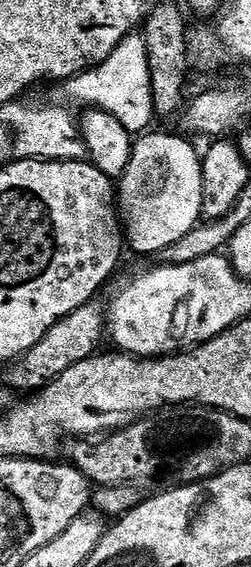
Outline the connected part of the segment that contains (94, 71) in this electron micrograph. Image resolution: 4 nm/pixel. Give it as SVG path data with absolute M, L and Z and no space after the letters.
M129 33L122 42L119 43L118 49L114 49L106 61L96 67L92 67L82 74L75 75L63 82L65 93L74 101L84 103L83 106L95 107L99 111L110 113L111 116L117 117L123 127L133 135L145 134L151 127L152 119L155 120L156 114L153 109L152 78L149 73L149 57L146 53L146 43L143 34Z

